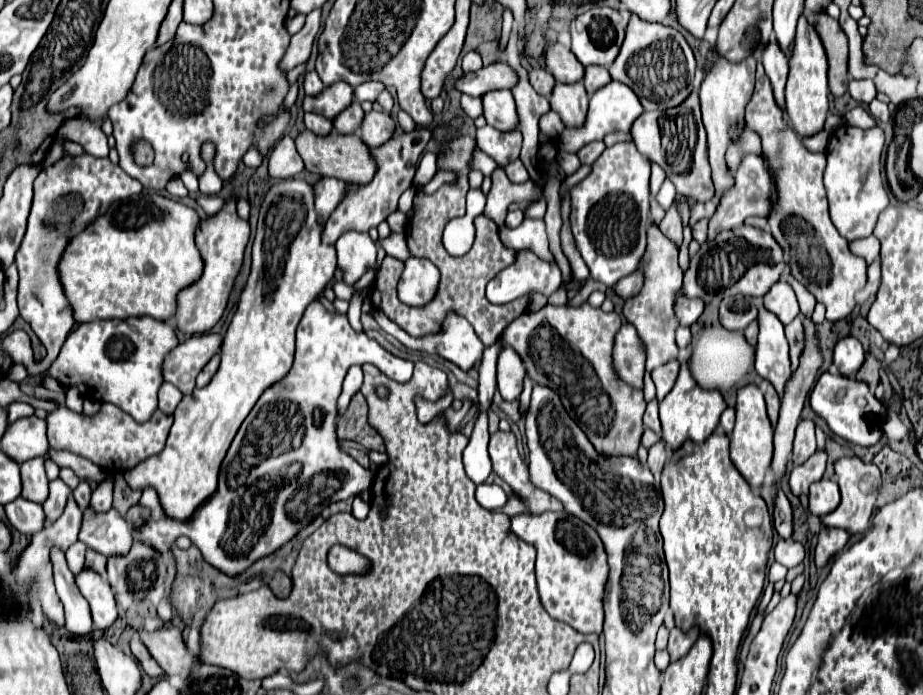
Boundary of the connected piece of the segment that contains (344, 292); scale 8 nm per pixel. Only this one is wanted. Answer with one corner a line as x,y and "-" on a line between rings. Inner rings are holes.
337,281
337,283
333,285
333,291
337,293
339,299
345,299
345,301
351,301
353,295
355,295
355,287
353,287
353,285
347,285
347,283
343,283
343,281

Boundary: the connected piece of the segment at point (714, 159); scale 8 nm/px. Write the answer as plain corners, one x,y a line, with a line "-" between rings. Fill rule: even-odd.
749,57
741,63
729,63
725,59
715,59
713,67
709,69
707,77
701,83
699,97
701,97
701,111
703,111
703,125
707,129
707,145
709,145
709,163
713,169
713,185
715,185
715,201
723,197
731,185
735,185
735,175
729,171
725,161
725,151
731,143
731,129
733,125
745,123
745,107
755,87
755,57

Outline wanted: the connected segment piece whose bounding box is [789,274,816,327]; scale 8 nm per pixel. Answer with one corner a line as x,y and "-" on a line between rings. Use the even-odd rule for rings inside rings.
790,274
790,277
789,277
789,284
792,286
793,290
795,291
801,312
806,318
806,320
804,320
804,326
811,325
811,327
816,327
814,322
811,320
812,314
816,305
816,299
807,290
805,285
795,280
792,274

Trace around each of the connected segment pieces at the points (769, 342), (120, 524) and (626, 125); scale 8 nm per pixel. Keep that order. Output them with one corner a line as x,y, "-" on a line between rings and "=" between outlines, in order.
759,307
759,341
755,353
755,369
757,373
771,381
779,395
783,395
783,387
791,377
789,363
789,345
783,333
783,323
775,317
775,313
=
85,509
79,541
105,557
123,557
123,553
131,551
133,545
131,525
115,513
115,509
109,509
107,513
=
611,81
609,85
605,85
603,89
599,89
591,97
585,125
581,129
567,129
565,133
561,133
561,137
559,137
561,149
565,149
569,153
577,153
583,145
587,145
591,141
603,141
603,137
607,133
613,133
613,131
625,131
625,133
629,133
631,125
635,123
635,119
641,113
643,113
643,105
639,103
639,97
627,85
623,85
619,81

